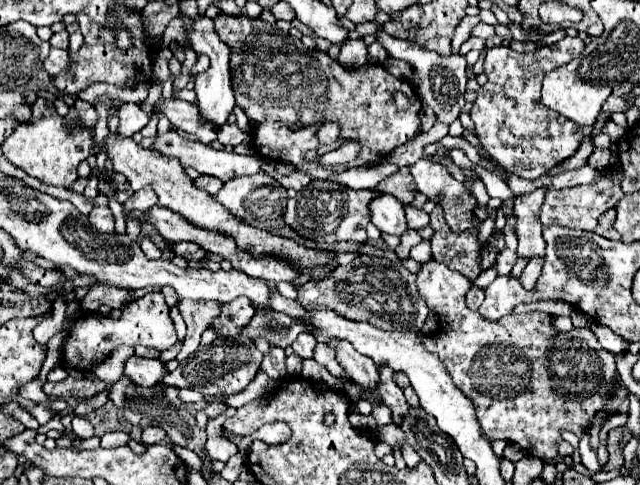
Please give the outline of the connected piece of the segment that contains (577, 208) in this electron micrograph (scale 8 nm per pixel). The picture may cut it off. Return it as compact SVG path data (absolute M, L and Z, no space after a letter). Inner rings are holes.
M608 167L600 171L596 181L590 185L578 185L578 187L562 189L562 191L546 191L542 213L540 213L542 225L562 225L562 227L572 227L572 229L582 229L582 231L594 231L600 215L616 207L618 201L624 197L620 189L620 181L614 181L614 177L616 177L616 169Z

